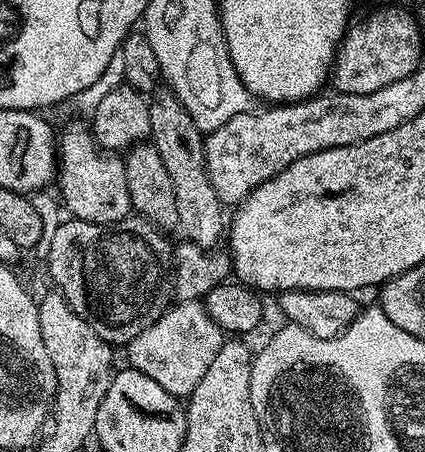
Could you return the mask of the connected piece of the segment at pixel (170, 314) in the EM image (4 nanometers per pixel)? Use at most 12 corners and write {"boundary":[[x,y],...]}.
{"boundary":[[175,302],[125,346],[126,363],[180,398],[225,334]]}

